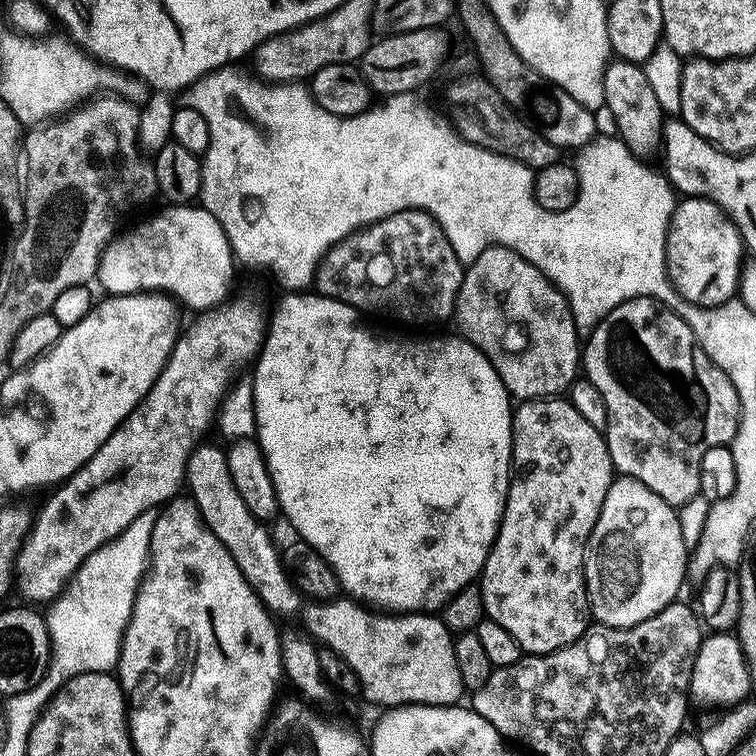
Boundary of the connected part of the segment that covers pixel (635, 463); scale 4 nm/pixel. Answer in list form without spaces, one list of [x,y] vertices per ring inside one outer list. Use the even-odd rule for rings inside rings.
[[[639,296],[633,300],[622,302],[618,306],[614,306],[614,310],[610,310],[610,314],[606,314],[606,318],[598,321],[596,327],[587,333],[582,344],[582,372],[590,383],[598,386],[598,390],[602,394],[602,402],[606,402],[606,414],[608,415],[606,439],[613,469],[620,476],[629,476],[642,482],[647,488],[654,490],[654,494],[658,494],[658,498],[662,498],[667,504],[681,506],[688,500],[694,499],[700,491],[702,454],[706,454],[706,450],[714,450],[714,446],[731,445],[736,436],[740,425],[740,399],[730,378],[726,378],[726,374],[722,374],[722,370],[718,366],[714,366],[714,362],[710,362],[706,350],[702,350],[702,346],[696,341],[694,330],[690,330],[688,323],[674,310],[670,310],[665,304],[650,296]]]

